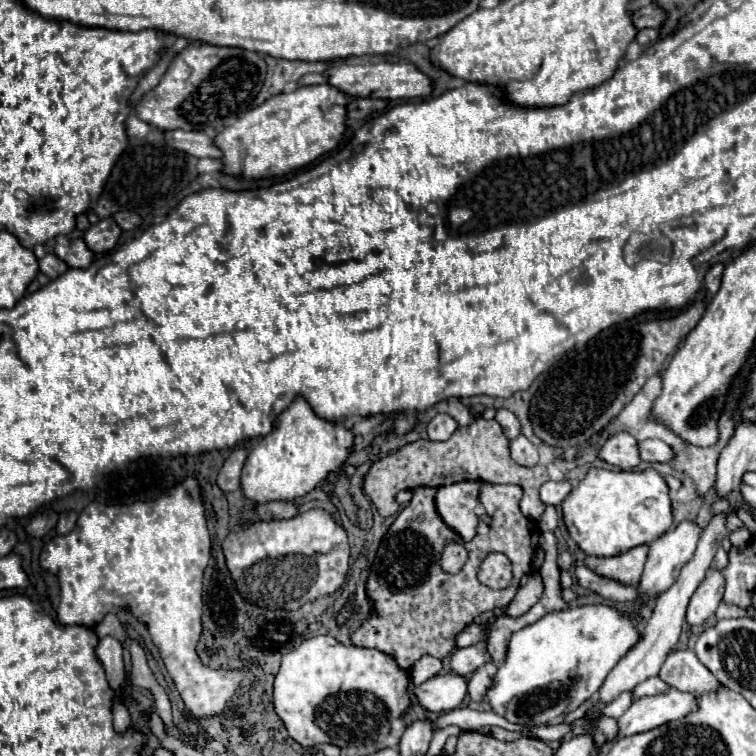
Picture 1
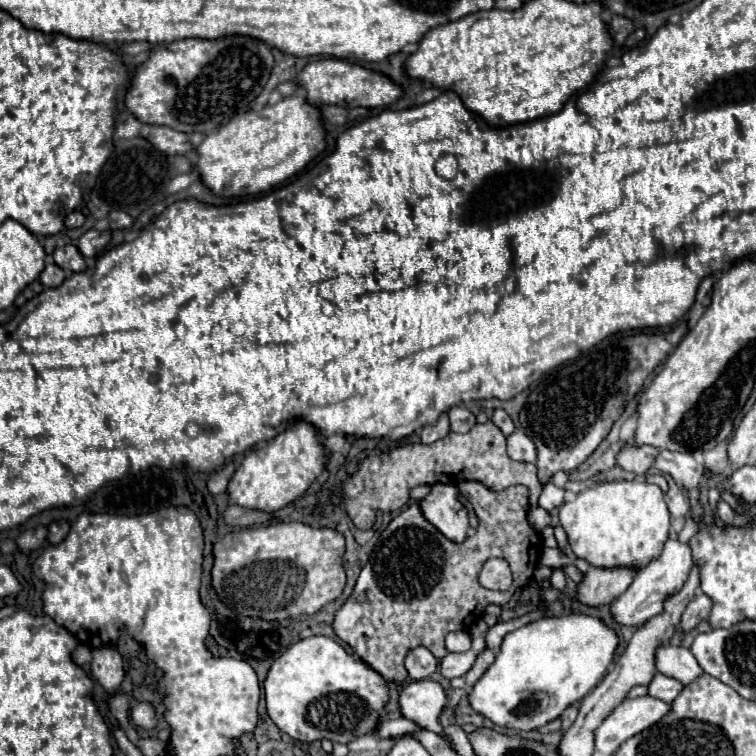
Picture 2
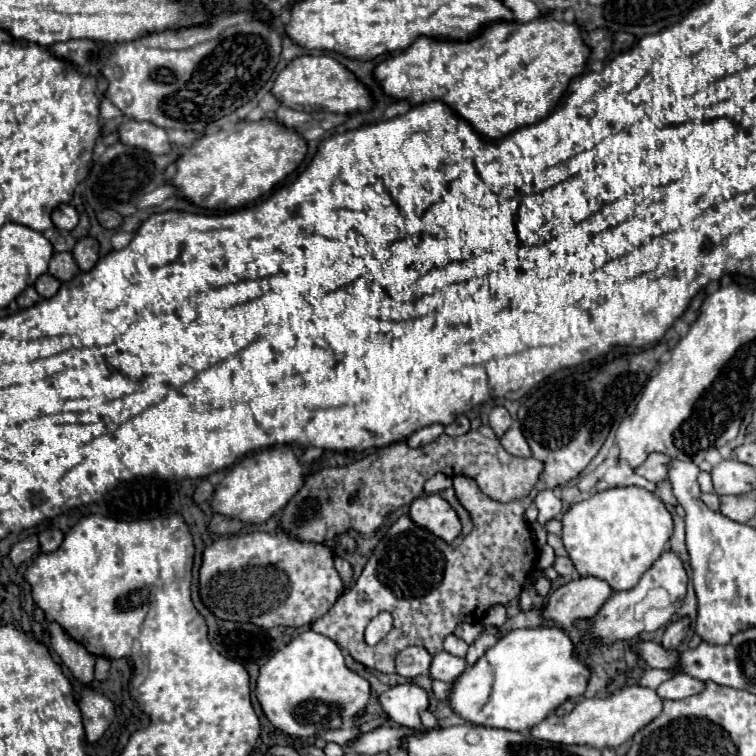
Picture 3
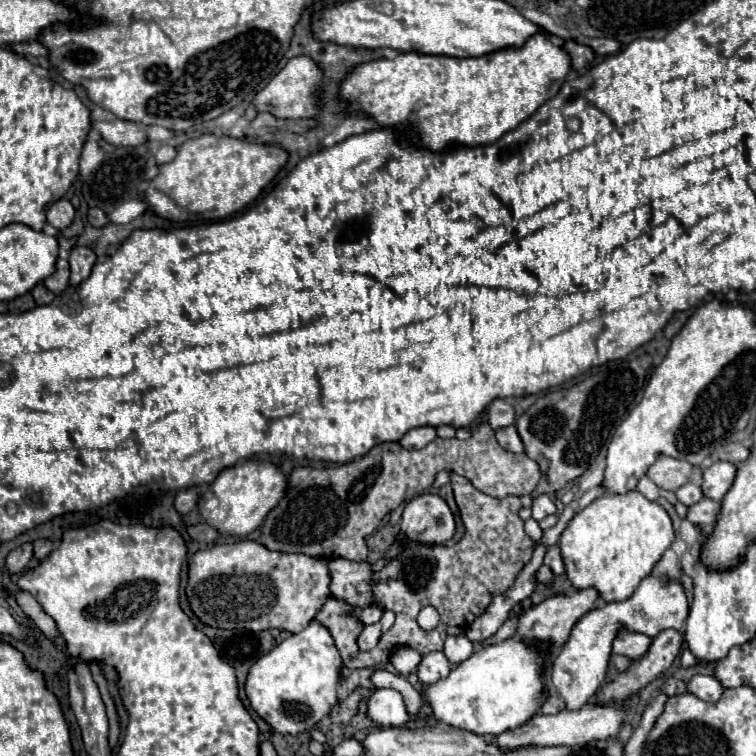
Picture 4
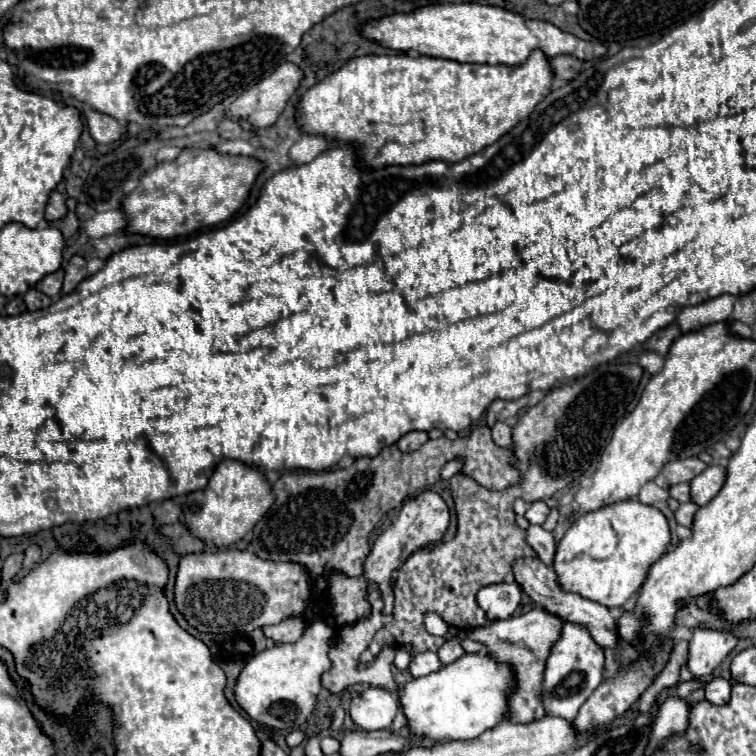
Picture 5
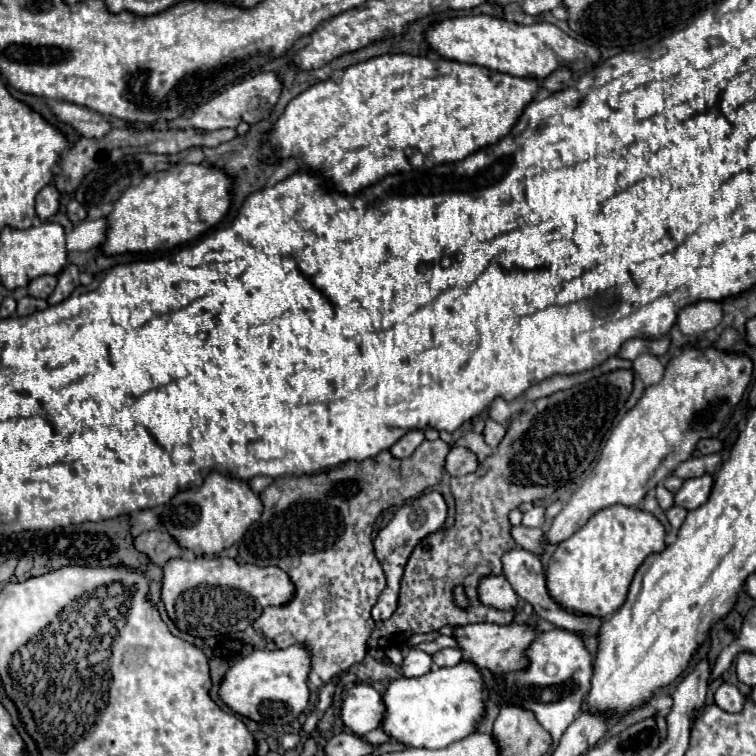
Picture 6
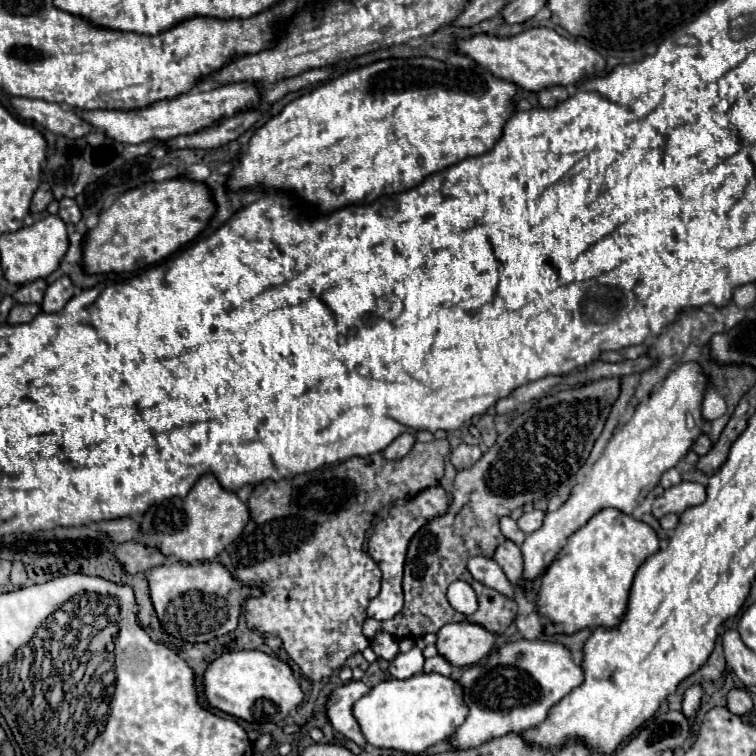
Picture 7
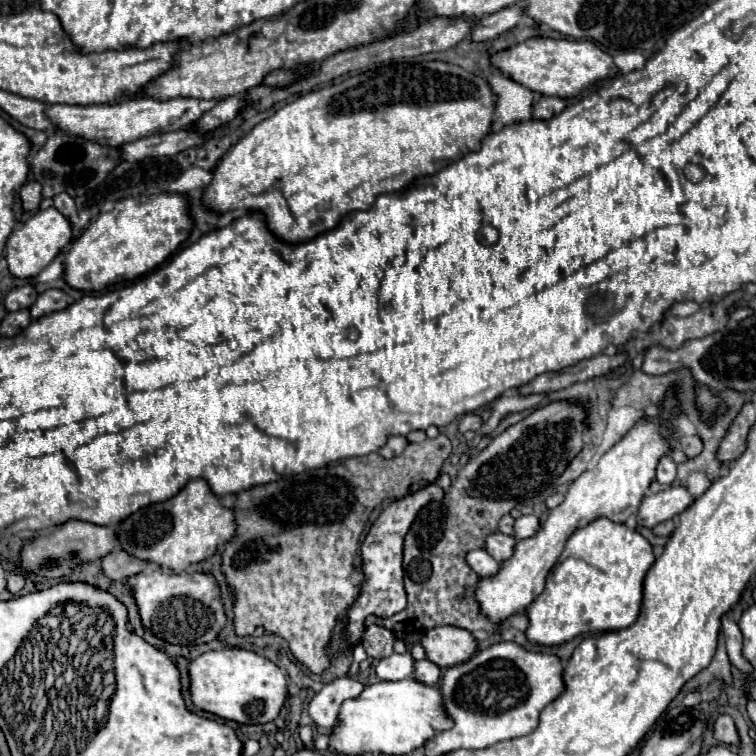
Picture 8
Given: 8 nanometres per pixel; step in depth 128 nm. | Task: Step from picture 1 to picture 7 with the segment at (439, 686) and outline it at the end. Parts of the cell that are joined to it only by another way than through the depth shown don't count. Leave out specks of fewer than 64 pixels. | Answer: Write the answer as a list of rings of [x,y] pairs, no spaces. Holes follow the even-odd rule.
[[[350,680],[350,682],[334,688],[334,692],[326,700],[326,718],[332,724],[332,728],[362,748],[365,748],[366,742],[364,742],[364,736],[360,736],[356,718],[352,716],[352,704],[360,696],[364,696],[364,692],[368,692],[368,690],[370,688],[364,682]]]

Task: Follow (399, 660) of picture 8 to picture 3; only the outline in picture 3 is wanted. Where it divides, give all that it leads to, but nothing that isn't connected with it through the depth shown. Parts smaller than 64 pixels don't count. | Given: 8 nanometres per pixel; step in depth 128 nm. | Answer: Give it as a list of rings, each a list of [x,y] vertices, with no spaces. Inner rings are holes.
[[[446,650],[438,652],[436,656],[432,656],[432,664],[430,664],[430,680],[442,680],[452,684],[452,680],[456,680],[456,676],[460,676],[460,672],[464,672],[466,662],[458,656],[448,654]]]

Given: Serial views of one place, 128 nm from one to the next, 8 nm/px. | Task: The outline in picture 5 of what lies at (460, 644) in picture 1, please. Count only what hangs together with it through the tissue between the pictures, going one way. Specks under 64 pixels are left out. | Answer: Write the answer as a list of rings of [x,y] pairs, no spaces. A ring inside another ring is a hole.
[[[458,632],[458,636],[450,642],[446,642],[440,650],[438,650],[438,658],[442,664],[452,664],[456,662],[460,656],[464,656],[464,648],[460,646],[460,640],[466,638],[466,632]]]

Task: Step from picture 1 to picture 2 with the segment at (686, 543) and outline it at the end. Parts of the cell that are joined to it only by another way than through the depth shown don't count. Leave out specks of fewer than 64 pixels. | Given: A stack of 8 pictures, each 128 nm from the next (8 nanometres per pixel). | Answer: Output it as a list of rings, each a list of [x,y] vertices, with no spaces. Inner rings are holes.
[[[668,538],[666,544],[664,544],[664,550],[660,554],[660,558],[652,560],[646,568],[638,570],[636,576],[634,576],[634,580],[632,580],[632,584],[628,586],[628,590],[610,604],[610,612],[612,612],[614,622],[622,624],[622,626],[642,626],[650,618],[662,614],[662,610],[664,610],[664,598],[676,594],[684,586],[684,582],[686,582],[688,572],[690,572],[692,566],[694,566],[692,564],[692,550],[688,548],[688,544],[682,544],[676,538]],[[652,594],[656,594],[658,598],[656,600],[646,600]]]

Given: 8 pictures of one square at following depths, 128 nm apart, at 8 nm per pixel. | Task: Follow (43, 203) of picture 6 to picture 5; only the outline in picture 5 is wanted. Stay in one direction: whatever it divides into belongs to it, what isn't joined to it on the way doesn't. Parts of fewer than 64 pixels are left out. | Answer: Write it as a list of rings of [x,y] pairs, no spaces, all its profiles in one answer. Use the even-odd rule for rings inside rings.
[[[58,190],[50,192],[44,218],[46,218],[48,222],[54,222],[54,220],[60,220],[64,214],[66,214],[66,198],[64,198]]]

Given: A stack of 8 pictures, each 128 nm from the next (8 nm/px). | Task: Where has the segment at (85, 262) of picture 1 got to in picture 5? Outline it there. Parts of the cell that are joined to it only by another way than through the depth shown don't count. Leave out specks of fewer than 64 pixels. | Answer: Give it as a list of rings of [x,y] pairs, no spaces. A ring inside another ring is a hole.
[[[58,270],[54,274],[44,276],[44,280],[40,280],[34,288],[44,292],[46,296],[50,296],[52,300],[56,300],[60,296],[60,290],[62,290],[62,278],[64,278],[64,270]]]

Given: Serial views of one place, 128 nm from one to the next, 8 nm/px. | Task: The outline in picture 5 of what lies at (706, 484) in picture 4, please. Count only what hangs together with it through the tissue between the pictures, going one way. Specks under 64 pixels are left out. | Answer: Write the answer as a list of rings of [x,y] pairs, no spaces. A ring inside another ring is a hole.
[[[708,466],[700,476],[690,482],[690,500],[698,506],[708,504],[724,486],[726,470],[722,466]]]

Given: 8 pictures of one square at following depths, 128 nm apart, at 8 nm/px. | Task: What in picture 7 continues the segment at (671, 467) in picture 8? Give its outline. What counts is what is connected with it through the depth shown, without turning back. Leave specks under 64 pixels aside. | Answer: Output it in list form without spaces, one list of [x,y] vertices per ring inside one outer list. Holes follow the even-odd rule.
[[[670,468],[670,470],[666,470],[666,472],[662,474],[662,478],[660,478],[660,484],[662,484],[664,488],[676,486],[676,484],[680,484],[680,482],[682,482],[682,478],[680,478],[680,472],[678,472],[676,468]]]

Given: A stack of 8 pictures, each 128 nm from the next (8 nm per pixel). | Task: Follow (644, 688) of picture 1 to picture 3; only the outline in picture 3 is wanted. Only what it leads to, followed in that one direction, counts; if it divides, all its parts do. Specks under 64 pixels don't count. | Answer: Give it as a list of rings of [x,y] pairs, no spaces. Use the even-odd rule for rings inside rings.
[[[678,674],[672,680],[666,680],[664,684],[658,686],[658,696],[660,698],[670,698],[670,700],[680,700],[680,698],[688,698],[692,694],[698,694],[704,690],[704,682],[696,680],[688,674]]]

